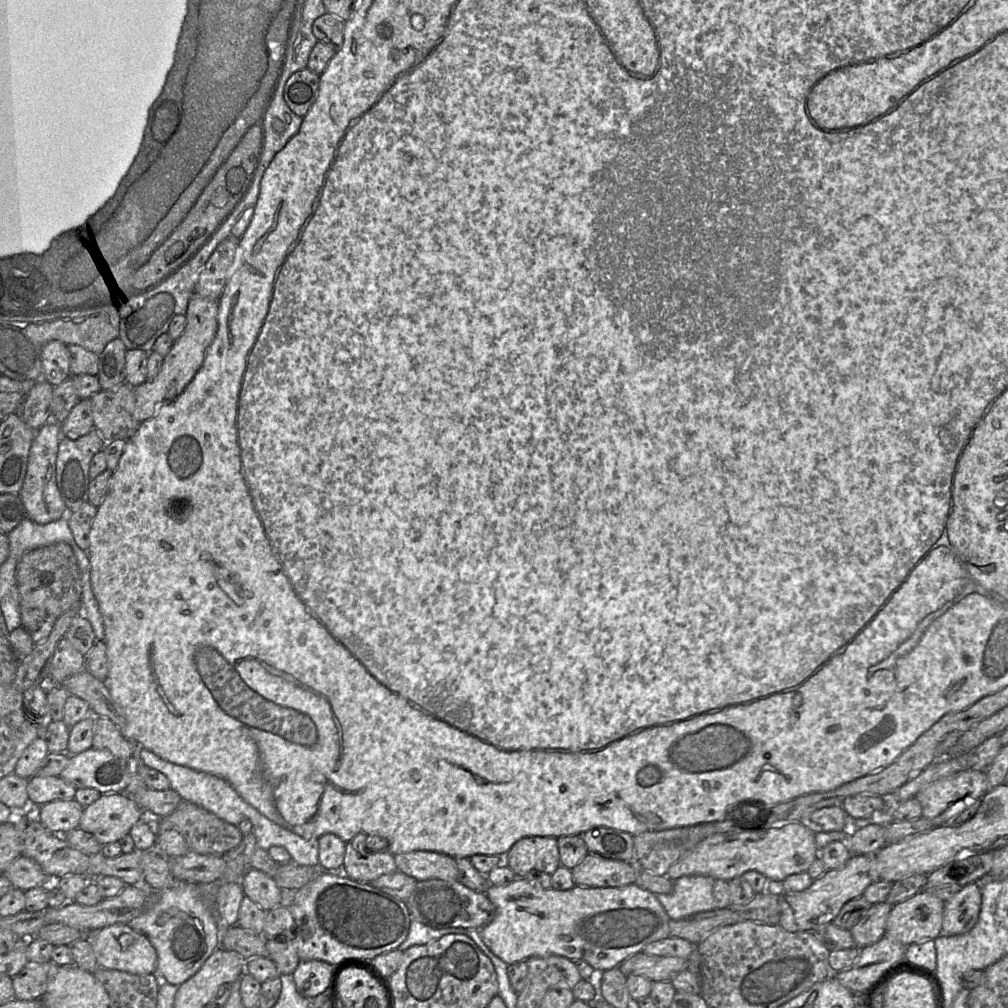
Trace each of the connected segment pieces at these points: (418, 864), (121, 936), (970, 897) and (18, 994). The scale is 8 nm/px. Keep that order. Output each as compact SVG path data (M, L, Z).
M412 851L394 855L397 871L417 881L441 879L458 881L455 858L433 851Z
M113 924L92 930L84 937L92 946L98 966L105 969L125 971L131 974L156 973L158 956L149 939L128 924Z
M981 883L963 886L945 901L942 934L960 935L969 932L977 923L982 905Z
M52 961L43 964L28 963L18 974L12 977L15 999L22 1001L41 999L46 990L49 978L56 972L56 966L59 965L56 965Z

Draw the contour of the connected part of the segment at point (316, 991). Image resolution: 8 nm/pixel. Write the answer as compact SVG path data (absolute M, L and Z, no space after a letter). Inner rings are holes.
M320 960L300 961L293 972L297 991L313 999L329 986L332 965Z

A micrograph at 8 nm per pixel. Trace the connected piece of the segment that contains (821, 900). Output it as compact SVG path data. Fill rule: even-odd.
M852 854L845 865L839 869L827 870L807 889L781 895L781 917L778 925L787 931L798 932L813 931L831 923L848 901L862 896L865 889L873 883L870 876L872 860L873 855Z

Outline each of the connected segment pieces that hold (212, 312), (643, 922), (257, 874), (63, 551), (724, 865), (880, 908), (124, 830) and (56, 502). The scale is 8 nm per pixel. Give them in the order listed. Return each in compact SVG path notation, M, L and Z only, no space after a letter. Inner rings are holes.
M193 295L187 309L187 325L182 335L164 357L159 374L153 379L147 379L143 384L134 387L135 409L134 418L142 423L155 415L163 403L173 402L191 382L201 368L208 347L213 342L218 329L218 299L210 299L200 295Z
M516 878L506 885L489 884L485 894L495 906L495 915L480 933L486 946L508 965L531 957L557 955L582 960L595 970L606 971L641 952L647 944L670 937L671 918L656 895L634 883L619 888L575 885L569 890L555 890L542 889L527 879Z
M250 868L240 881L244 895L268 912L282 903L282 890L264 872Z
M56 542L26 552L16 567L16 581L20 596L22 626L35 630L46 619L57 619L81 603L81 572L72 548Z
M790 822L767 829L728 832L708 837L675 862L666 876L672 881L692 875L730 881L747 871L755 870L769 880L783 882L790 875L806 872L819 853L815 833L800 822Z
M888 902L873 904L860 920L849 930L858 948L879 941L886 934L886 922L892 905Z
M107 793L84 808L79 828L94 836L101 845L106 845L128 835L132 827L143 818L149 817L144 815L141 808L126 793Z
M49 421L36 431L29 452L26 475L19 492L26 517L40 525L48 524L68 515L56 483L56 459L61 438L60 423L55 421Z

